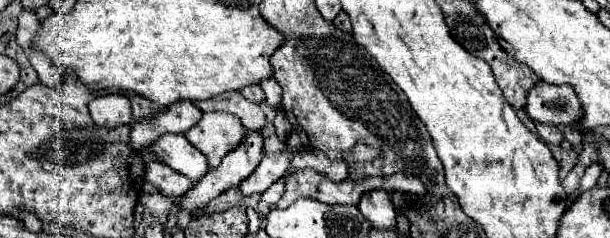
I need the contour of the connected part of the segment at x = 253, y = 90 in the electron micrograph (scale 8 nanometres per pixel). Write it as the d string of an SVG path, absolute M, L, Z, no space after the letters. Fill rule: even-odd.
M247 85L247 87L241 91L241 95L245 95L245 99L255 101L255 103L261 103L261 101L265 99L265 93L263 93L263 89L261 89L259 85Z

